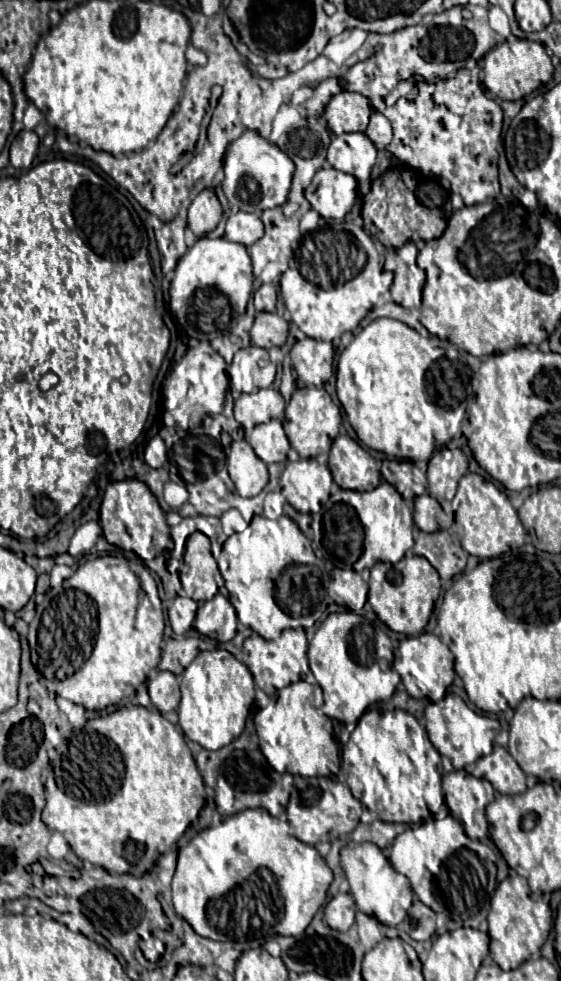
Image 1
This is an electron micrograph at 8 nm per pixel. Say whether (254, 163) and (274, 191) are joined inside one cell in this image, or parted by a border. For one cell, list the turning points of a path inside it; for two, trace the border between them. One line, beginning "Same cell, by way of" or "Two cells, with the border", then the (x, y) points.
Same cell, by way of (265, 187), (269, 193)

